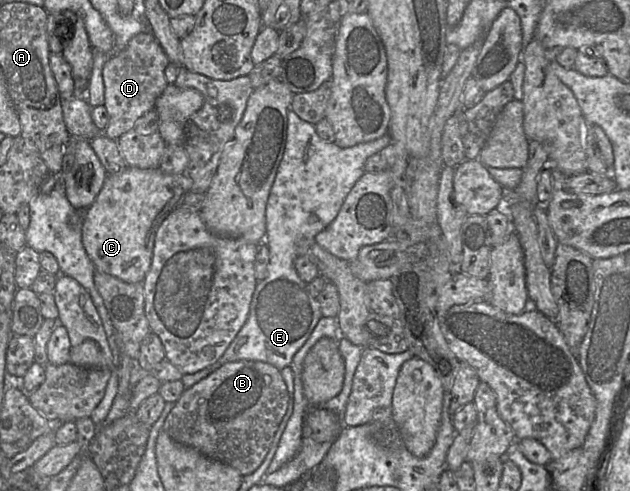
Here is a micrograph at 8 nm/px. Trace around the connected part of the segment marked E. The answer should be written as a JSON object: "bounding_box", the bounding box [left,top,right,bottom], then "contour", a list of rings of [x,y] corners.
{"bounding_box":[206,109,391,373],"contour":[[[289,109],[285,148],[266,204],[266,237],[264,242],[269,248],[267,275],[256,284],[245,323],[223,355],[213,365],[206,367],[210,369],[210,373],[225,363],[239,360],[262,361],[279,370],[290,366],[294,355],[303,346],[322,317],[317,298],[312,296],[308,283],[300,278],[294,266],[296,257],[300,255],[300,245],[303,250],[303,242],[314,239],[316,234],[335,219],[346,196],[365,173],[366,159],[379,153],[391,142],[389,133],[386,133],[378,139],[341,148],[334,142],[323,141],[317,135],[315,125],[302,120]]]}

